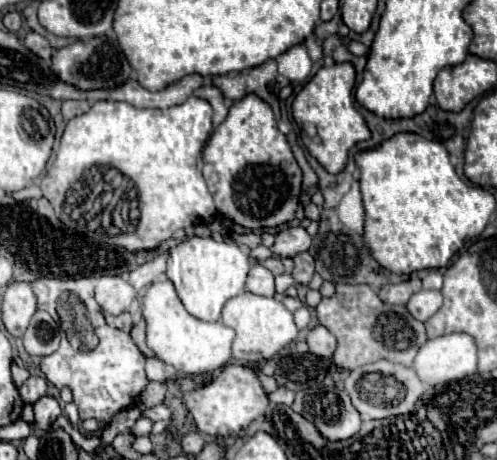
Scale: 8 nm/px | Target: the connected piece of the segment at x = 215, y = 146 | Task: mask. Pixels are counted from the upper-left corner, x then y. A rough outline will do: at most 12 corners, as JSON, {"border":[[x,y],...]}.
{"border":[[234,102],[204,148],[216,210],[294,220],[302,170],[272,108]]}

